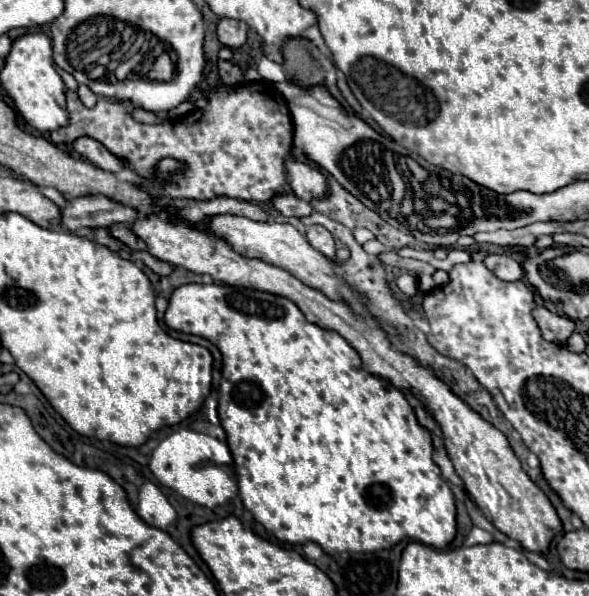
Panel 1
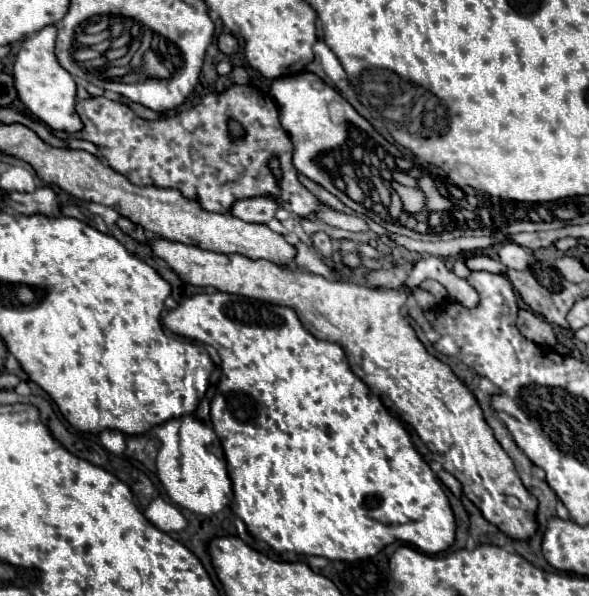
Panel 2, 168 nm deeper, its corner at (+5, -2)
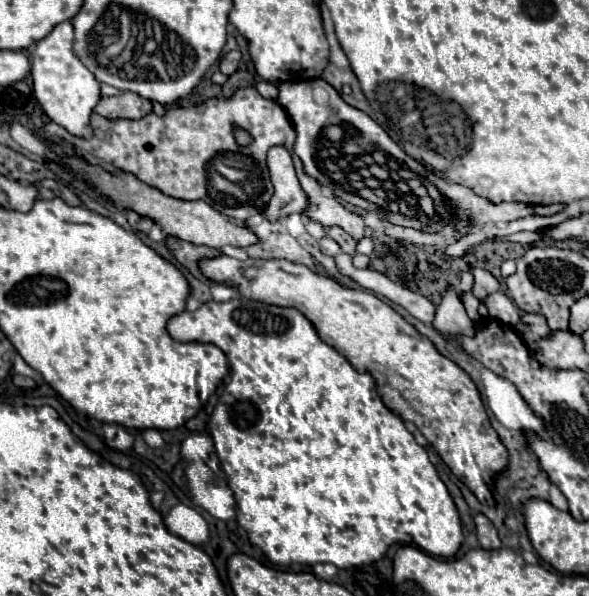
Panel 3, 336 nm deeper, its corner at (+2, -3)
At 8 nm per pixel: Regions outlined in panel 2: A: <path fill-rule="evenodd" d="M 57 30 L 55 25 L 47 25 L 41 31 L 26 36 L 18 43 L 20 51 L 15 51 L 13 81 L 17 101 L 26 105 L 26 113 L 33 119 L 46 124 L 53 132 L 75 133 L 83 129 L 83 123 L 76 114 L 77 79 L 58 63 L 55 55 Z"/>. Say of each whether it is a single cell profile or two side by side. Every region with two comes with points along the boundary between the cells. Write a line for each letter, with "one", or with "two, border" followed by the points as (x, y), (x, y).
A: one

